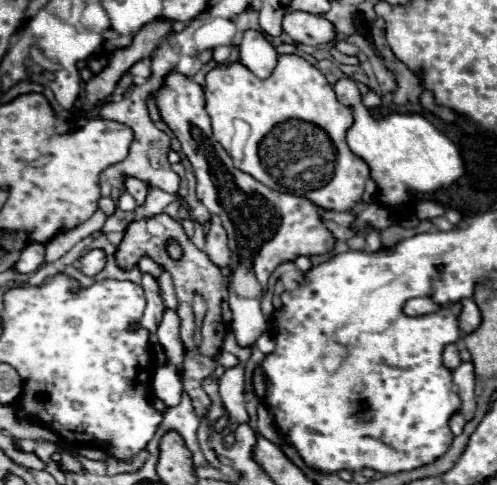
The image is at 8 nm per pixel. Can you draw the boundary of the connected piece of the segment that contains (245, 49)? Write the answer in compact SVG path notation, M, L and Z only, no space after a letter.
M247 30L239 46L239 62L245 64L257 78L267 78L277 66L277 52L263 32Z

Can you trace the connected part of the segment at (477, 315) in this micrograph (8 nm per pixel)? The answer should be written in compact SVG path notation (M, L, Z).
M467 298L463 300L463 310L461 310L461 316L459 316L459 326L463 332L475 332L481 324L481 310L477 308L477 304Z

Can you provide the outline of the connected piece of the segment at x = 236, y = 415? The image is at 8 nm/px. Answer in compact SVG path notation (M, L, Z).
M235 368L227 370L219 380L219 396L225 408L225 416L229 424L245 424L249 422L249 414L245 408L245 378L235 376Z

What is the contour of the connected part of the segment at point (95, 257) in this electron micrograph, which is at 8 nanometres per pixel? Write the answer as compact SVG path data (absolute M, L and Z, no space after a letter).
M93 248L89 252L85 252L81 258L79 258L79 270L87 276L95 276L99 274L103 268L105 268L105 252L99 250L99 248Z

